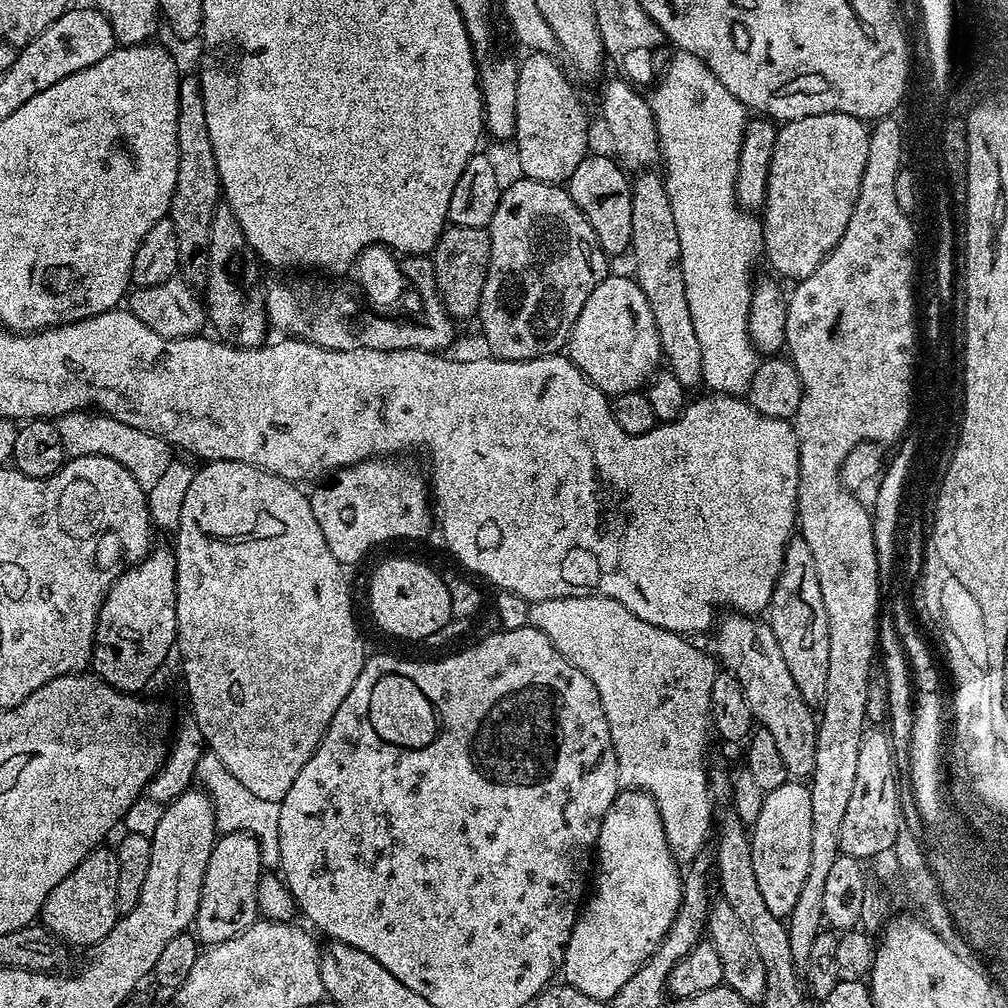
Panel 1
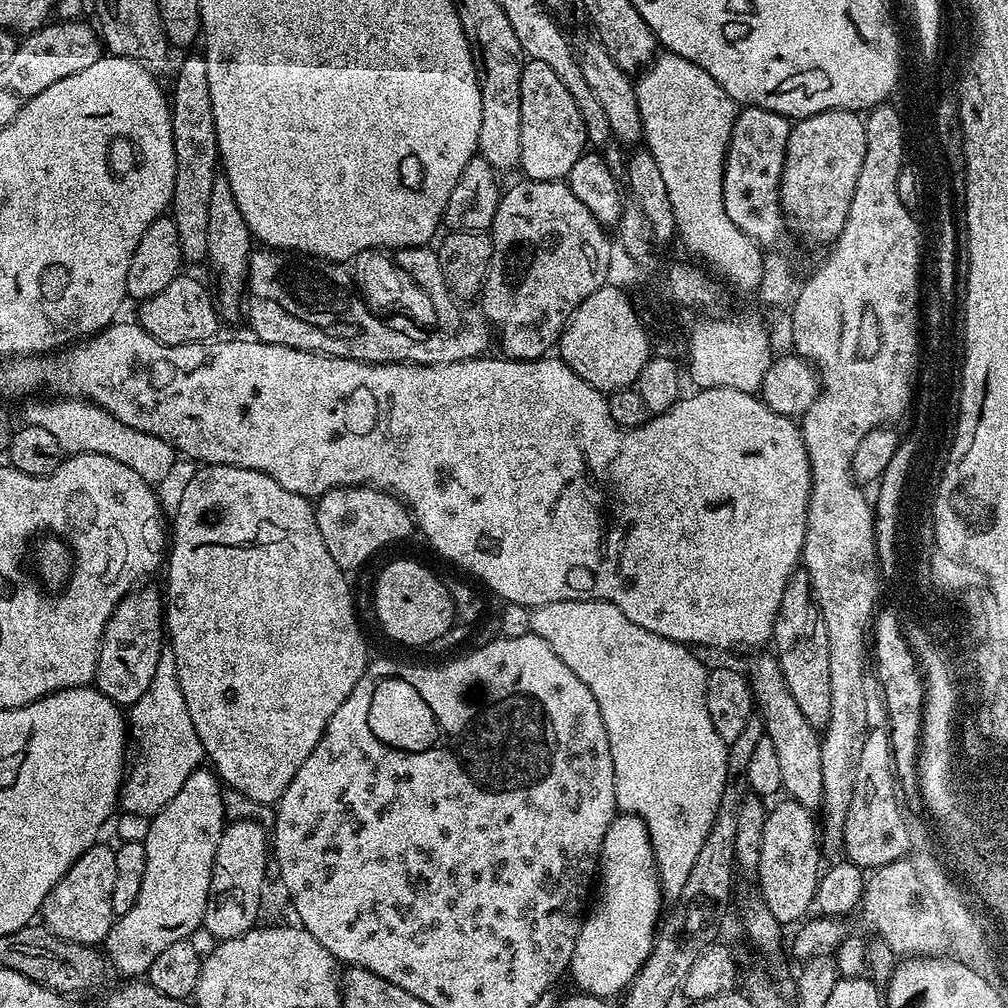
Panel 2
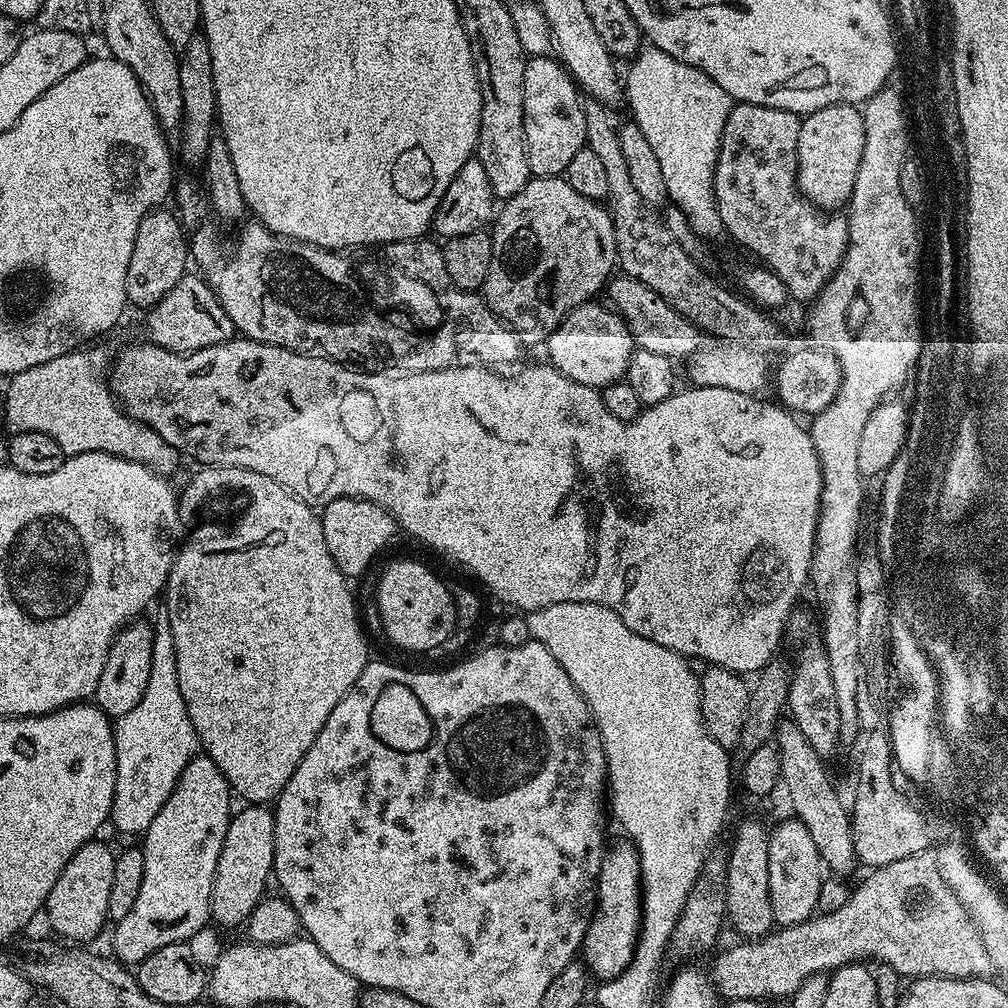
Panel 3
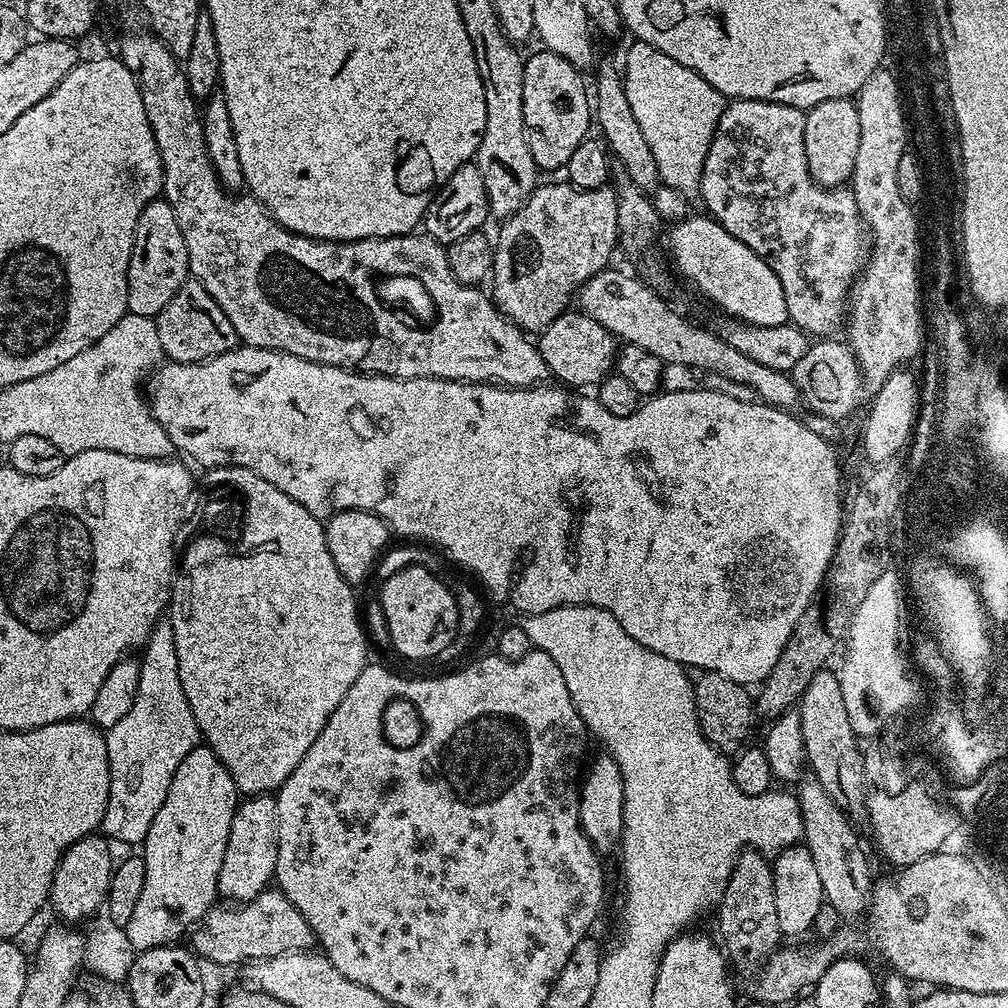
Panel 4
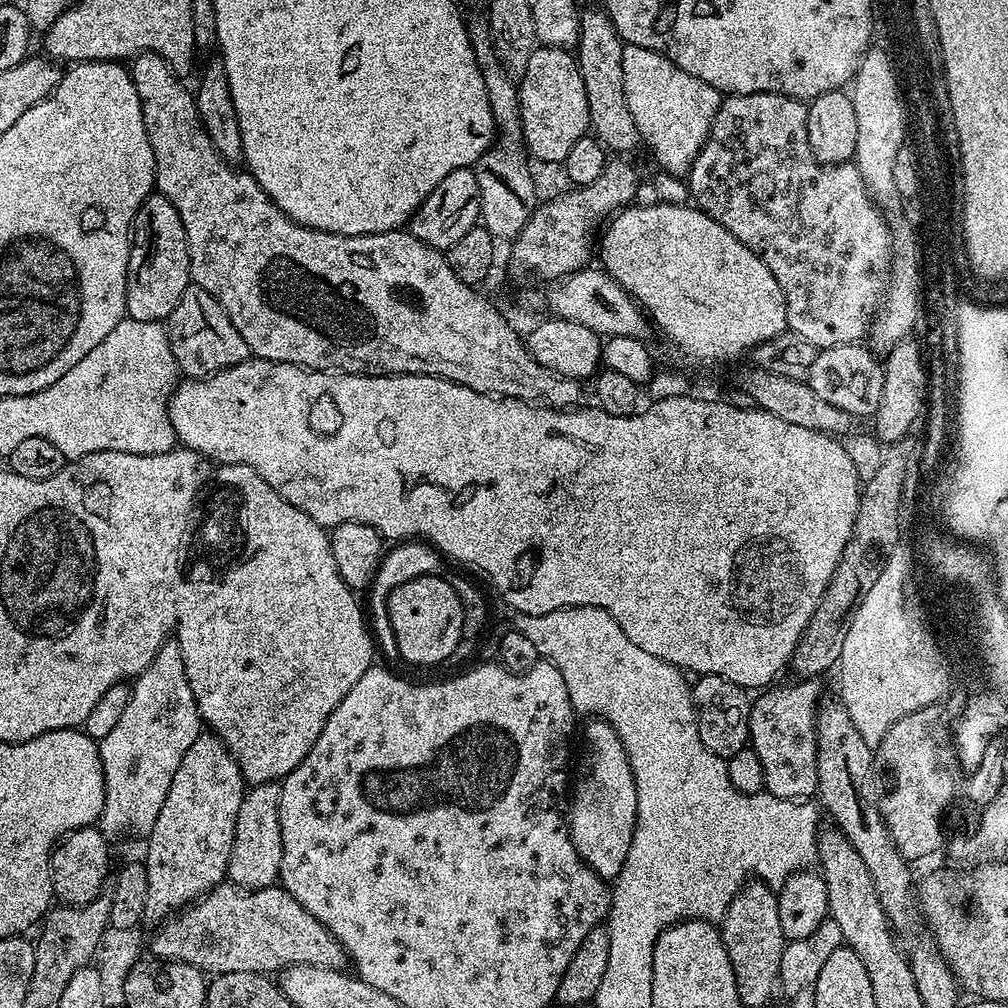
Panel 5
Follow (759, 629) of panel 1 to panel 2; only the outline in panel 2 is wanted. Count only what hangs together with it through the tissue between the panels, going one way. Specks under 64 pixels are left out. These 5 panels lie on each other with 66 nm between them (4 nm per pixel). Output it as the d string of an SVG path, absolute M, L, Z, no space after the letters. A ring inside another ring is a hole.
M771 655L768 656L758 657L750 671L758 714L764 719L765 733L770 742L774 742L774 751L778 753L783 791L802 806L816 810L822 802L822 736L816 728L810 726L810 722L806 722L802 710L798 710L798 702L794 702L794 694L790 694L786 686L779 663Z

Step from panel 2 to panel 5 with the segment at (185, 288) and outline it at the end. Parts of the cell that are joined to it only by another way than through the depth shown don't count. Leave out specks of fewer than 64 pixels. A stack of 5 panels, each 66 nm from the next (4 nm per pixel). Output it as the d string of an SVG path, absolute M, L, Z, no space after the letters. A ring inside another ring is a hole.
M189 283L188 289L178 298L178 306L168 315L166 331L170 350L176 359L177 369L188 378L207 378L223 368L249 359L250 353L242 334L234 330L234 322L222 306L206 290Z

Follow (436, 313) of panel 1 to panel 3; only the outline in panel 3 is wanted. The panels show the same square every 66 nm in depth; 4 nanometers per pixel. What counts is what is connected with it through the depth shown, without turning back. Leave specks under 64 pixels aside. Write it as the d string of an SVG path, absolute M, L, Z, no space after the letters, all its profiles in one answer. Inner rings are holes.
M177 179L174 184L174 200L176 196L175 207L178 209L178 215L185 227L185 229L191 230L190 232L190 256L197 264L199 275L204 277L204 281L208 283L212 288L212 293L220 300L220 305L226 310L226 314L230 318L233 329L241 337L249 340L257 340L263 344L269 344L270 346L278 346L279 348L288 348L291 352L306 352L309 354L315 354L317 356L324 356L328 360L338 360L341 364L349 366L359 366L364 370L395 370L397 373L403 374L405 372L433 372L434 370L446 370L447 368L490 368L493 370L499 369L500 364L512 364L520 356L522 351L522 345L518 337L514 335L511 328L508 327L504 321L499 320L495 314L490 310L490 306L485 302L483 295L476 292L466 292L463 288L456 287L453 284L450 274L446 270L446 262L444 261L443 247L435 239L428 240L429 238L421 238L419 240L403 240L397 244L387 245L386 252L393 265L402 272L416 272L416 276L424 276L424 280L428 280L428 284L432 284L432 288L436 288L436 292L440 292L440 300L444 300L444 304L448 304L448 328L444 328L444 332L440 332L440 336L436 336L436 340L412 340L412 336L404 336L404 331L395 323L388 321L387 315L381 314L370 303L365 289L362 287L361 281L358 279L357 269L352 269L352 264L347 260L347 255L341 254L339 251L331 248L319 248L313 244L307 244L301 240L289 240L287 236L277 236L276 233L271 232L265 224L259 222L244 222L239 225L238 231L240 231L240 237L233 242L232 245L227 244L226 241L220 237L221 229L217 227L211 219L210 208L206 203L205 193L192 180L180 180Z

